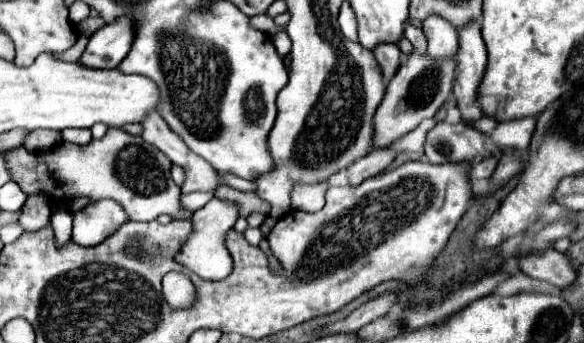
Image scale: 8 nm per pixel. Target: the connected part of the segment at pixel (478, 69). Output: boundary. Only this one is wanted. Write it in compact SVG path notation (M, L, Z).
M476 20L468 22L464 28L458 30L458 40L458 76L454 80L456 104L464 120L476 120L482 116L482 110L476 104L476 92L486 68L486 46L480 34L480 24Z

